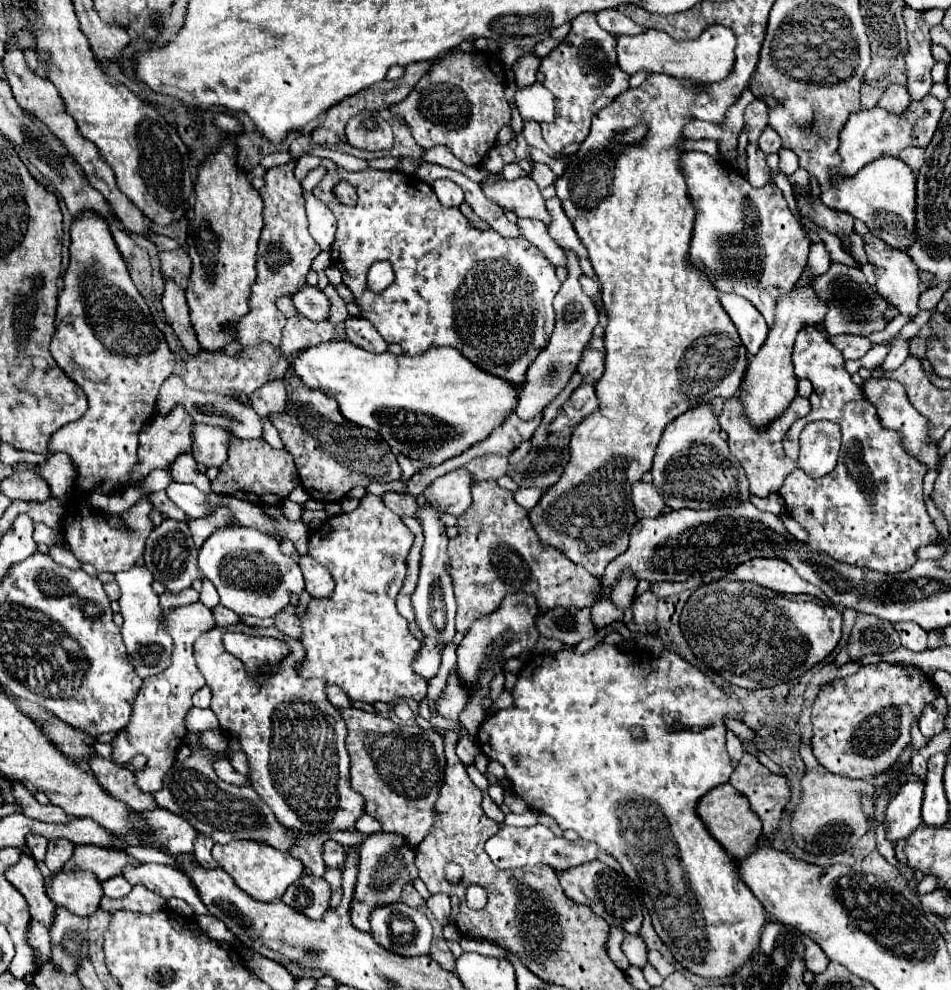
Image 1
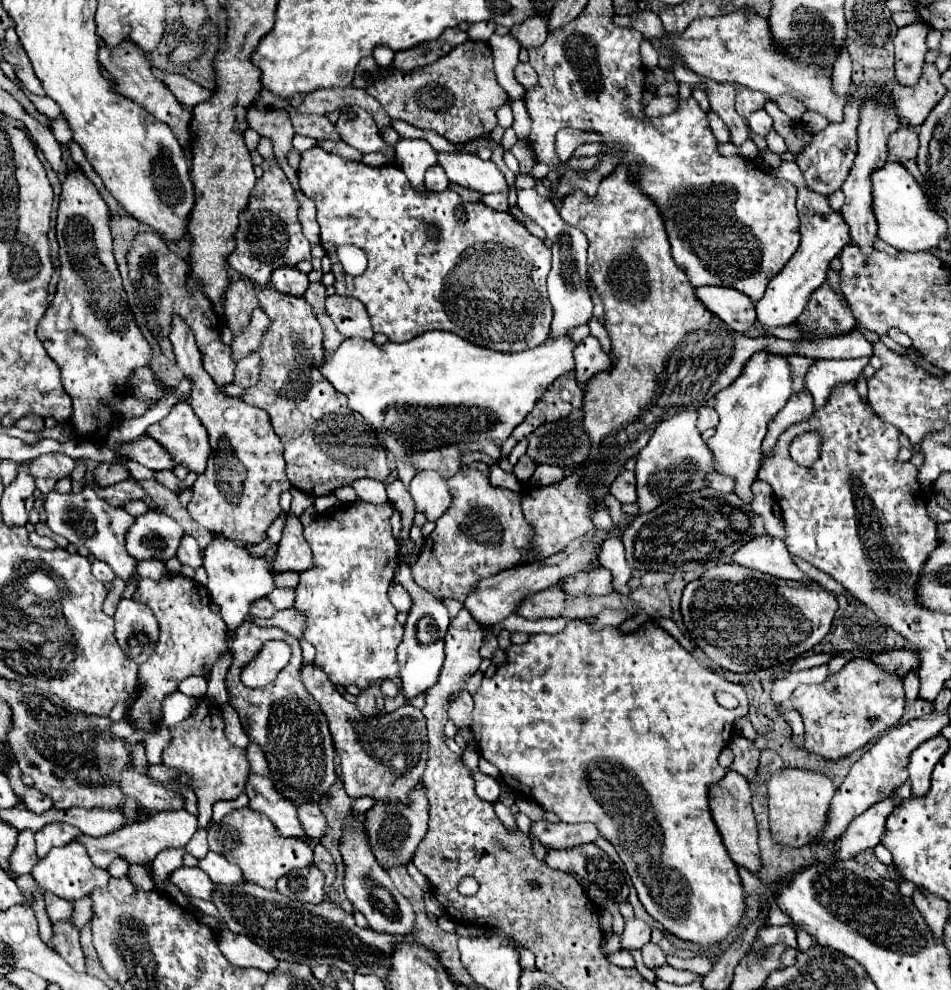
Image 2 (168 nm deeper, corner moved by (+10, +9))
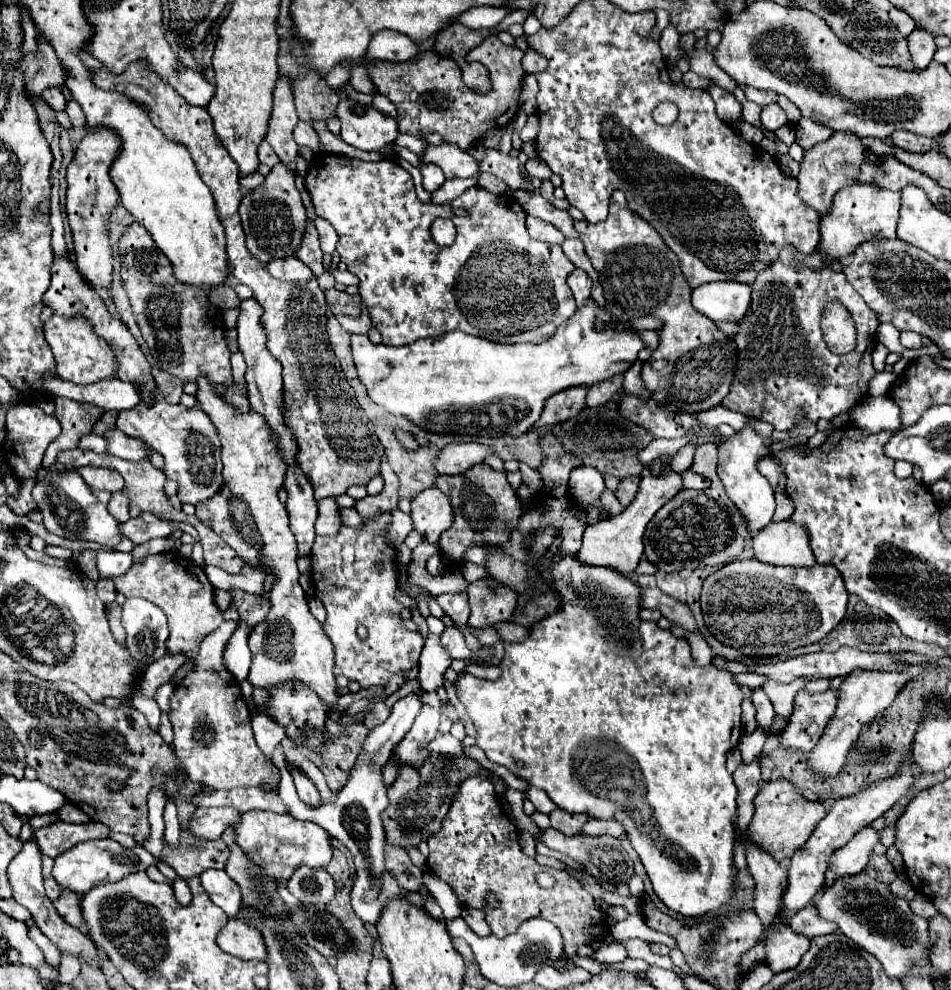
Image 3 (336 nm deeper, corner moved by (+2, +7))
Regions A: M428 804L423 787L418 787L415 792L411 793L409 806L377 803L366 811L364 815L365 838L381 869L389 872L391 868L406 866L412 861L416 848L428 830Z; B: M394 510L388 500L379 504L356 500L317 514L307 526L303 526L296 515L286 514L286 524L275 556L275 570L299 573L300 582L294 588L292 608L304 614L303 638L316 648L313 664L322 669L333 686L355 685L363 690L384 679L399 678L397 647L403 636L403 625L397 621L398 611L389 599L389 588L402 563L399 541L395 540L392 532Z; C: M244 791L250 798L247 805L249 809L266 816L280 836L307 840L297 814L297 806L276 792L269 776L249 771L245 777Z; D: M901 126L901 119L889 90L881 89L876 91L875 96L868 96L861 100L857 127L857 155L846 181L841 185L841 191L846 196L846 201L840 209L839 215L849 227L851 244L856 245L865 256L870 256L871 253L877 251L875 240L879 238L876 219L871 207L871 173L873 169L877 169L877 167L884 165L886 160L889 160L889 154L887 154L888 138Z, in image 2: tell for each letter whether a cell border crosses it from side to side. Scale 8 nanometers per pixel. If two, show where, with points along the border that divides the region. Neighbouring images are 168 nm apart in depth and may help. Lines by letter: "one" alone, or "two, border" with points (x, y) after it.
A: one
B: two, border (303, 526), (302, 536), (309, 546), (313, 566), (299, 574)
C: one
D: one

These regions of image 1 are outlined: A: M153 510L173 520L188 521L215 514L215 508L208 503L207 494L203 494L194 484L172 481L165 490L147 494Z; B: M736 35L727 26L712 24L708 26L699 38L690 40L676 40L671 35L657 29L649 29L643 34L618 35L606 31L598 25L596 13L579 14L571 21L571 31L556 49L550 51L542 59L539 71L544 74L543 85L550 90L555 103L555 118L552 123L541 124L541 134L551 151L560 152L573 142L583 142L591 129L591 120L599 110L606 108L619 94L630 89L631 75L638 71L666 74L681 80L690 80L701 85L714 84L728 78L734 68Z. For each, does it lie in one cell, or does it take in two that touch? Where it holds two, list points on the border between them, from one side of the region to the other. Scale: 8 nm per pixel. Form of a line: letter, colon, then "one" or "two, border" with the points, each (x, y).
A: two, border (165, 490), (167, 497), (190, 517)
B: two, border (617, 37), (617, 63), (630, 75)

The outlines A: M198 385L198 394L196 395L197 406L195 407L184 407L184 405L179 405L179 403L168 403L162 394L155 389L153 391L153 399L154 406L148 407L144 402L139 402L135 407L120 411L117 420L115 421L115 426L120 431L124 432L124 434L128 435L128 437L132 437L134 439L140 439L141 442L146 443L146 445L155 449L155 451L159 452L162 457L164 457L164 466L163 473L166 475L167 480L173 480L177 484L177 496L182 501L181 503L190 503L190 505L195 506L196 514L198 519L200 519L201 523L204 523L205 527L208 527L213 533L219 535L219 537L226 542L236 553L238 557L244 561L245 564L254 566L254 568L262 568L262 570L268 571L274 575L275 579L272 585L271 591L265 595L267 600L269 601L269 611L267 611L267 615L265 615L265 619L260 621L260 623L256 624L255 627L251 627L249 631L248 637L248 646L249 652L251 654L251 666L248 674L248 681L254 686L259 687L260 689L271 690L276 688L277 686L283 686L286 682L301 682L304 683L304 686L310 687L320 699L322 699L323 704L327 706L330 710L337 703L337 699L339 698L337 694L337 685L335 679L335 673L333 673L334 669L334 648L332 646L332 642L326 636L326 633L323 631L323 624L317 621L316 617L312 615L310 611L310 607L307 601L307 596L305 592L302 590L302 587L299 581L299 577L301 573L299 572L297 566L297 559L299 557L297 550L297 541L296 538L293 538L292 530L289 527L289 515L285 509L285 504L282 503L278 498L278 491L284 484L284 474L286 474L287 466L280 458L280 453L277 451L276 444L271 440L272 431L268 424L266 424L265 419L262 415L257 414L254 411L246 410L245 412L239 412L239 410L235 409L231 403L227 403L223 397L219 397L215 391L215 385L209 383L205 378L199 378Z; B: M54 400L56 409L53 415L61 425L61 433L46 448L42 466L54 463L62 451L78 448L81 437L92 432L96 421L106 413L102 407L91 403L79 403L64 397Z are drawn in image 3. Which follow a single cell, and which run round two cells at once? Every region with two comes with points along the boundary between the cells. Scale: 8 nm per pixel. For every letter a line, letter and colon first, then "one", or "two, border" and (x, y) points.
A: two, border (197, 406), (210, 419), (220, 442), (223, 485), (217, 492), (195, 506)
B: one

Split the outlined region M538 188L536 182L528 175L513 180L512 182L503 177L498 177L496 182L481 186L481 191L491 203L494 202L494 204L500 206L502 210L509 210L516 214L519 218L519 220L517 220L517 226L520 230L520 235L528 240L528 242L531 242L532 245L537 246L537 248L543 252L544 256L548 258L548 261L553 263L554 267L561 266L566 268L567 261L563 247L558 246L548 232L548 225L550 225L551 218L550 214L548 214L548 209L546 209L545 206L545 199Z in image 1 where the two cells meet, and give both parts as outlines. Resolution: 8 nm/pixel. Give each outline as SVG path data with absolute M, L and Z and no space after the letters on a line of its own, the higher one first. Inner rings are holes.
M530 175L508 181L498 177L492 184L484 184L481 191L487 200L509 210L521 218L533 218L550 225L550 214L545 206L545 199Z
M521 218L518 221L520 235L537 246L554 267L567 267L563 247L558 246L548 232L548 225L533 218Z

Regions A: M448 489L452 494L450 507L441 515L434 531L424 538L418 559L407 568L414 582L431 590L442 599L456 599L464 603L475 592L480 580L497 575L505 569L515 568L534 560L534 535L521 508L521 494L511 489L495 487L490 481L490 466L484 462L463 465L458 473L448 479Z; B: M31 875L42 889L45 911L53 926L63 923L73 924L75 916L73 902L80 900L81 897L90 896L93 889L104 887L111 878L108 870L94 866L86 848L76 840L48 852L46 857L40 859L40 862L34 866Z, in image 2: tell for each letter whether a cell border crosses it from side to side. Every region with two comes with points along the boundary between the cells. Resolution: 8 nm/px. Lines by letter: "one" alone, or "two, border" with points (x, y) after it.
A: one
B: two, border (43, 892), (51, 891), (72, 902)

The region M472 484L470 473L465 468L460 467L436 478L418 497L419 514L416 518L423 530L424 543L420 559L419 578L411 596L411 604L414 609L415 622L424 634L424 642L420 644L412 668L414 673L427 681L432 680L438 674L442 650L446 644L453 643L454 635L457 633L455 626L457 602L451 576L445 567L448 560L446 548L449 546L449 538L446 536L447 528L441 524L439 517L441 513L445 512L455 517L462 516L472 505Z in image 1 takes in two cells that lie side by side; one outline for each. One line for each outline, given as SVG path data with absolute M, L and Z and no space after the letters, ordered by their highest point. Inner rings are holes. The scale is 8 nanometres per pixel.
M463 467L436 478L422 494L441 513L459 517L472 505L470 473Z
M420 495L418 500L419 514L416 518L423 530L424 543L420 559L419 578L411 596L411 604L414 609L413 617L415 617L415 622L424 634L424 642L420 644L412 668L414 673L422 677L423 680L429 681L438 674L444 646L453 643L454 635L457 633L455 626L457 602L453 592L451 576L445 567L448 560L446 548L449 546L449 538L446 536L447 528L441 524L439 519L441 511L430 506L429 501L425 501L423 495Z

